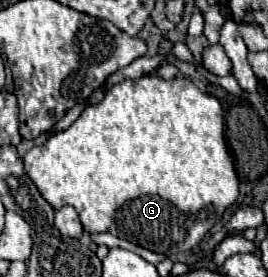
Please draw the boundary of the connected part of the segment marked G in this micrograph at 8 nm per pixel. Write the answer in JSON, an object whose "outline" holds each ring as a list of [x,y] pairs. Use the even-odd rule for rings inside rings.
{"outline":[[[146,74],[138,80],[124,80],[122,84],[110,88],[98,104],[86,106],[84,112],[80,114],[80,118],[68,130],[58,132],[58,134],[50,136],[48,142],[44,142],[42,146],[28,150],[24,156],[24,172],[30,176],[30,180],[36,184],[36,188],[40,190],[40,194],[52,208],[58,210],[66,204],[76,208],[86,232],[90,232],[90,234],[110,232],[118,238],[124,238],[128,242],[140,244],[152,252],[160,252],[166,256],[174,256],[174,254],[180,254],[180,252],[186,252],[186,250],[192,250],[194,246],[198,246],[200,240],[204,238],[204,234],[208,234],[208,230],[214,226],[214,222],[220,220],[224,216],[224,212],[238,198],[238,176],[236,176],[230,152],[224,142],[222,106],[214,96],[202,94],[190,78],[182,78],[182,76],[176,76],[174,80],[162,80],[158,76]]]}

